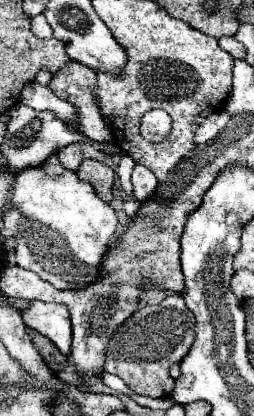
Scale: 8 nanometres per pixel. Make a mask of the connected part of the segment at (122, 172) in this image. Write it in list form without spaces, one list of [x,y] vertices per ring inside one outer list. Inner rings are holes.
[[[122,154],[122,158],[120,158],[120,164],[118,164],[118,178],[120,178],[120,182],[122,182],[122,190],[128,194],[128,196],[132,196],[132,182],[130,182],[130,174],[132,174],[132,168],[136,166],[136,162],[128,156],[128,154]]]

